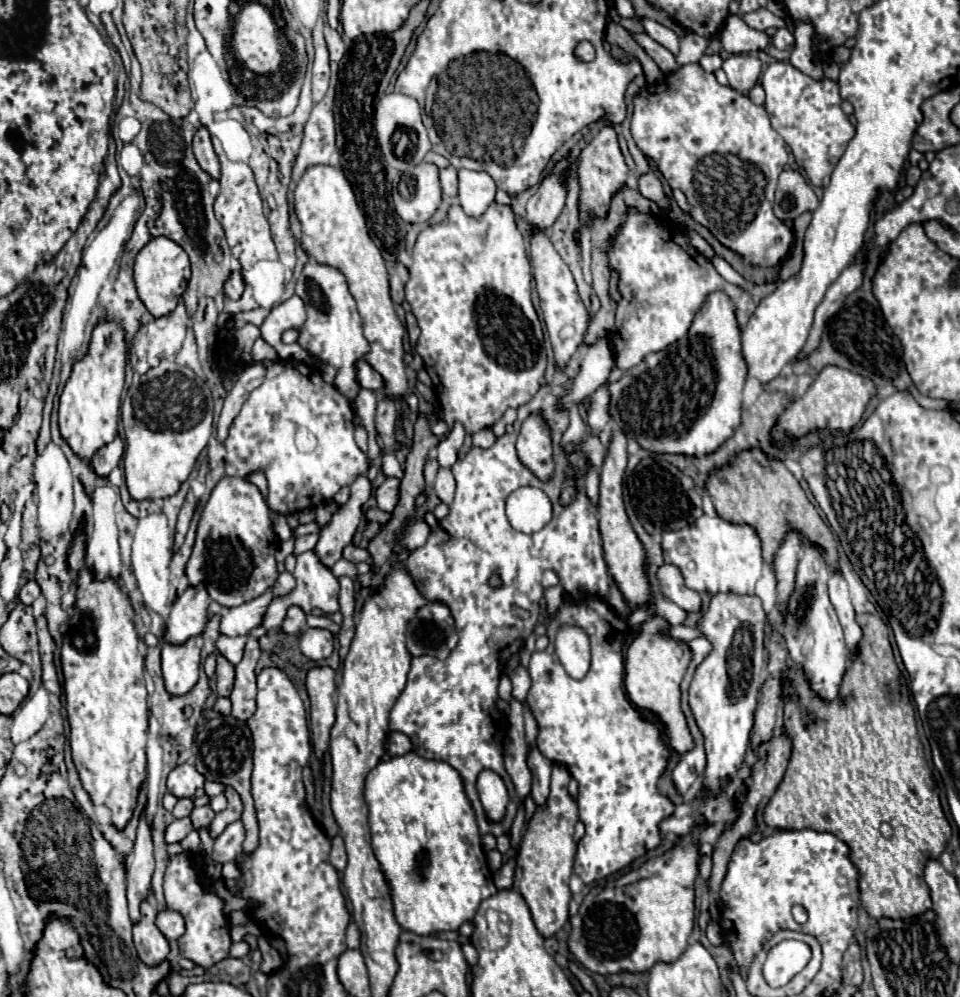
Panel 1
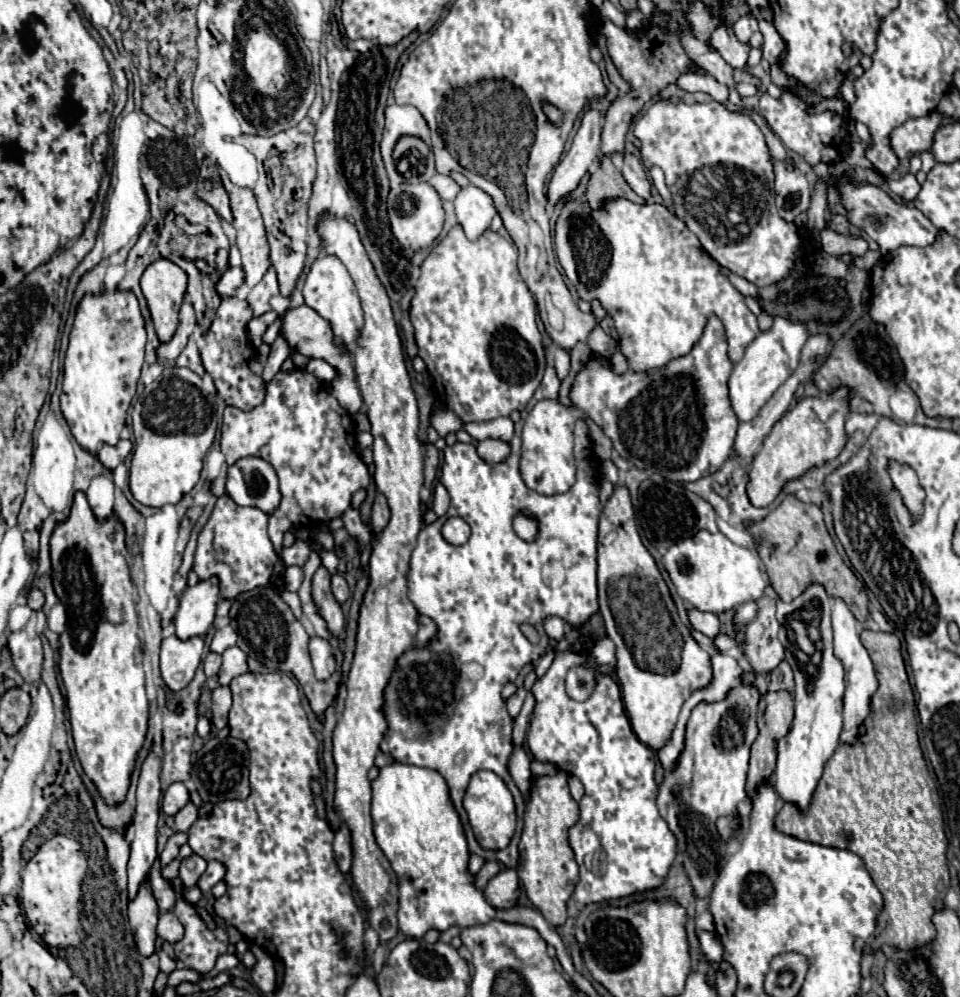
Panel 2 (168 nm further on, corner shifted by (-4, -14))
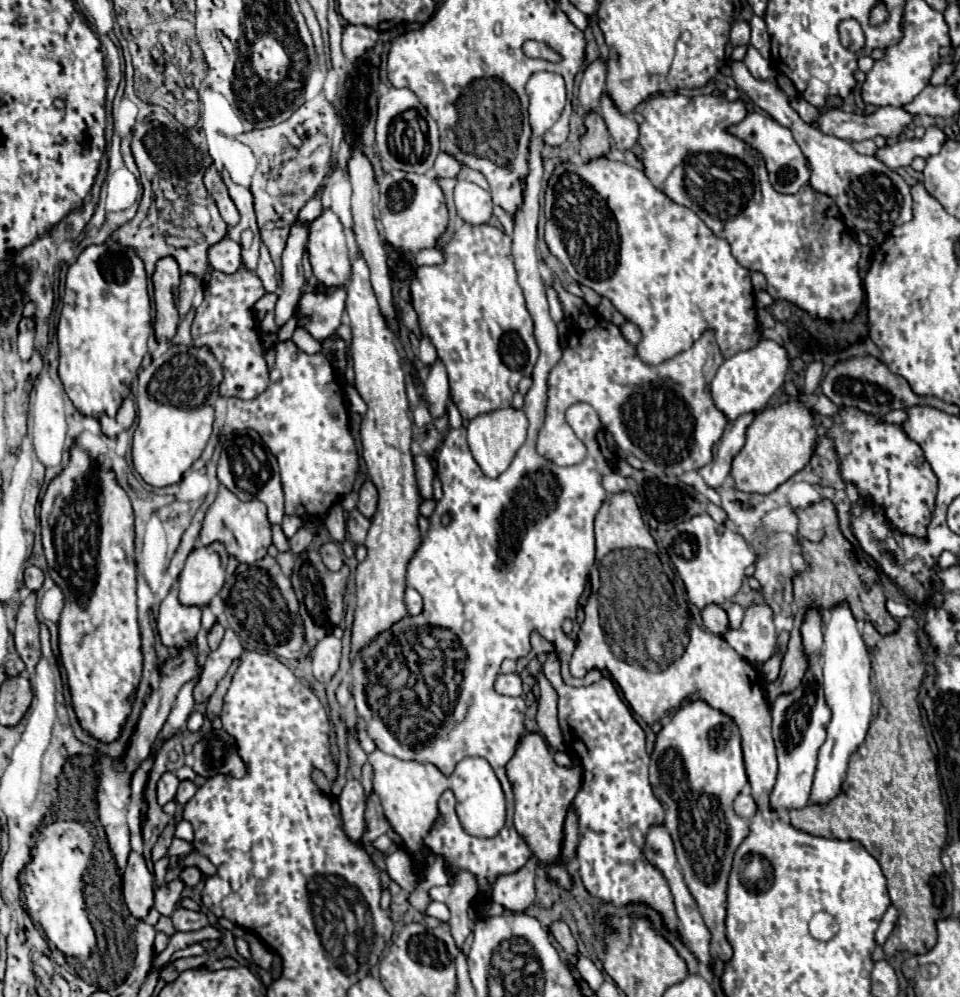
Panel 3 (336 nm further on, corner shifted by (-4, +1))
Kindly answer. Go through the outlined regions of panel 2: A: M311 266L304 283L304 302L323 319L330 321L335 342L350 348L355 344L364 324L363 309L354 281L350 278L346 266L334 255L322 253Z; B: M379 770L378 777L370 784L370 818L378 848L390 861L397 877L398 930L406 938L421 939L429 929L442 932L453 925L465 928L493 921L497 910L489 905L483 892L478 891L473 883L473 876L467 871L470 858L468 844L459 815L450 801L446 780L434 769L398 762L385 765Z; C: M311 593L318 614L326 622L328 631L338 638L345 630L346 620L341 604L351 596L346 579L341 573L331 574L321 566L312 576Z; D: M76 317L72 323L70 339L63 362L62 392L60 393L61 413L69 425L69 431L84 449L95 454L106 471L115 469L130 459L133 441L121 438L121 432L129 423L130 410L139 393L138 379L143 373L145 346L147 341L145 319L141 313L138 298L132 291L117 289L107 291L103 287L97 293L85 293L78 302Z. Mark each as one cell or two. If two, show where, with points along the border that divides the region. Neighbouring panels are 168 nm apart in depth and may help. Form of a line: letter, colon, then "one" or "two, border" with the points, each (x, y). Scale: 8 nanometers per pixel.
A: one
B: one
C: two, border (331, 574), (331, 592), (341, 603)
D: two, border (120, 437), (112, 445), (105, 442), (95, 454)

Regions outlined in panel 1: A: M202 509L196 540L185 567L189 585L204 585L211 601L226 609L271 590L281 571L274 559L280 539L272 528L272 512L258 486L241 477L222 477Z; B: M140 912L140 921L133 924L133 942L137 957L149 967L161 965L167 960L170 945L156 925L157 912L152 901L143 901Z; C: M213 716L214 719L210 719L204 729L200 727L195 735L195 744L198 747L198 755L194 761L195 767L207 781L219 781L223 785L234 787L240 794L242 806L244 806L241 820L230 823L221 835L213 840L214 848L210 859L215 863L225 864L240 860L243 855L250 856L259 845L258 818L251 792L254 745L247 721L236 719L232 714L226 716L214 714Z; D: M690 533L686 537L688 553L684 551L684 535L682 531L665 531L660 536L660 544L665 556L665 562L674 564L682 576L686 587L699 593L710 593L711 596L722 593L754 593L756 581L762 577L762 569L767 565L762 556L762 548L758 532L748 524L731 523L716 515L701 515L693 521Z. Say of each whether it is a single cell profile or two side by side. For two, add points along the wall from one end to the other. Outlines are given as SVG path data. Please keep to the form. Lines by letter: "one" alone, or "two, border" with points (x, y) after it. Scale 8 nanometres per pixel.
A: one
B: one
C: two, border (241, 820), (245, 828), (245, 839), (242, 843), (242, 852), (244, 854)
D: one

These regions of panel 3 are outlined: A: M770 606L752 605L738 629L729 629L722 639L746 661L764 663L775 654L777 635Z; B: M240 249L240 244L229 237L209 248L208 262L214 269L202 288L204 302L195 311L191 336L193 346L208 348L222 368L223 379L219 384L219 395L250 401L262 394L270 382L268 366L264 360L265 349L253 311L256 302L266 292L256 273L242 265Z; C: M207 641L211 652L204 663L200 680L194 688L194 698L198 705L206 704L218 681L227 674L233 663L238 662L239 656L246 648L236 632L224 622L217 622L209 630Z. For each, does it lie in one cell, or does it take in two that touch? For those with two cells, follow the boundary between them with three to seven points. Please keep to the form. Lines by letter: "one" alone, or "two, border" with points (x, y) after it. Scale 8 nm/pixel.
A: one
B: two, border (242, 266), (234, 273), (213, 270)
C: two, border (226, 626), (221, 641), (211, 651)

